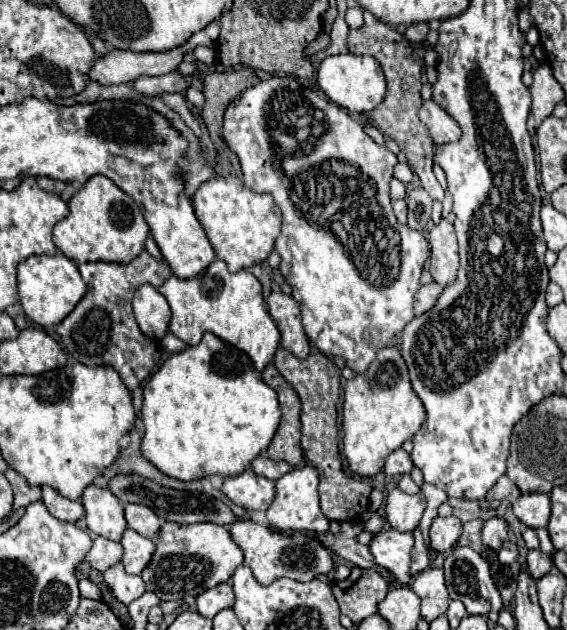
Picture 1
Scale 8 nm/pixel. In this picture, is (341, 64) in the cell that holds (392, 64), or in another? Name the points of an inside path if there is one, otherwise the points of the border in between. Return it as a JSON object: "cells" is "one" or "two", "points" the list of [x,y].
{"cells":"two","points":[[348,52],[355,55],[375,57],[381,64],[387,80],[388,91],[385,100],[376,109],[363,113],[361,117]]}

